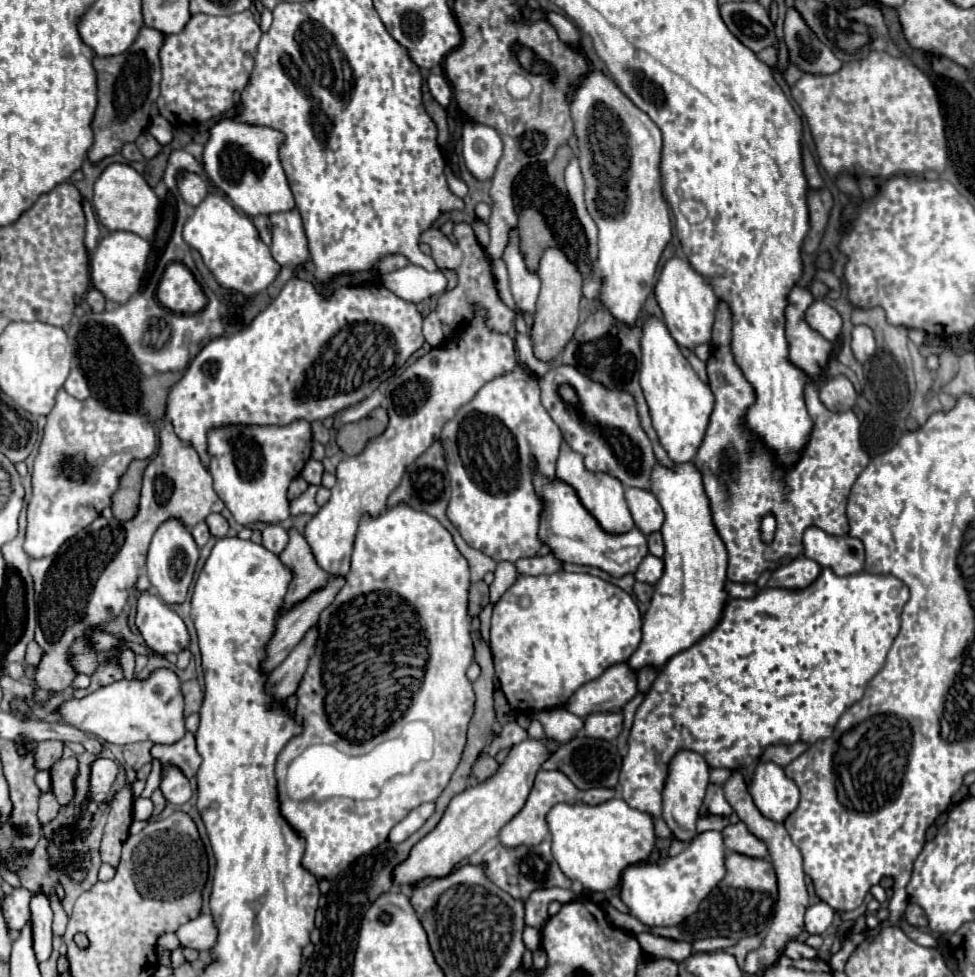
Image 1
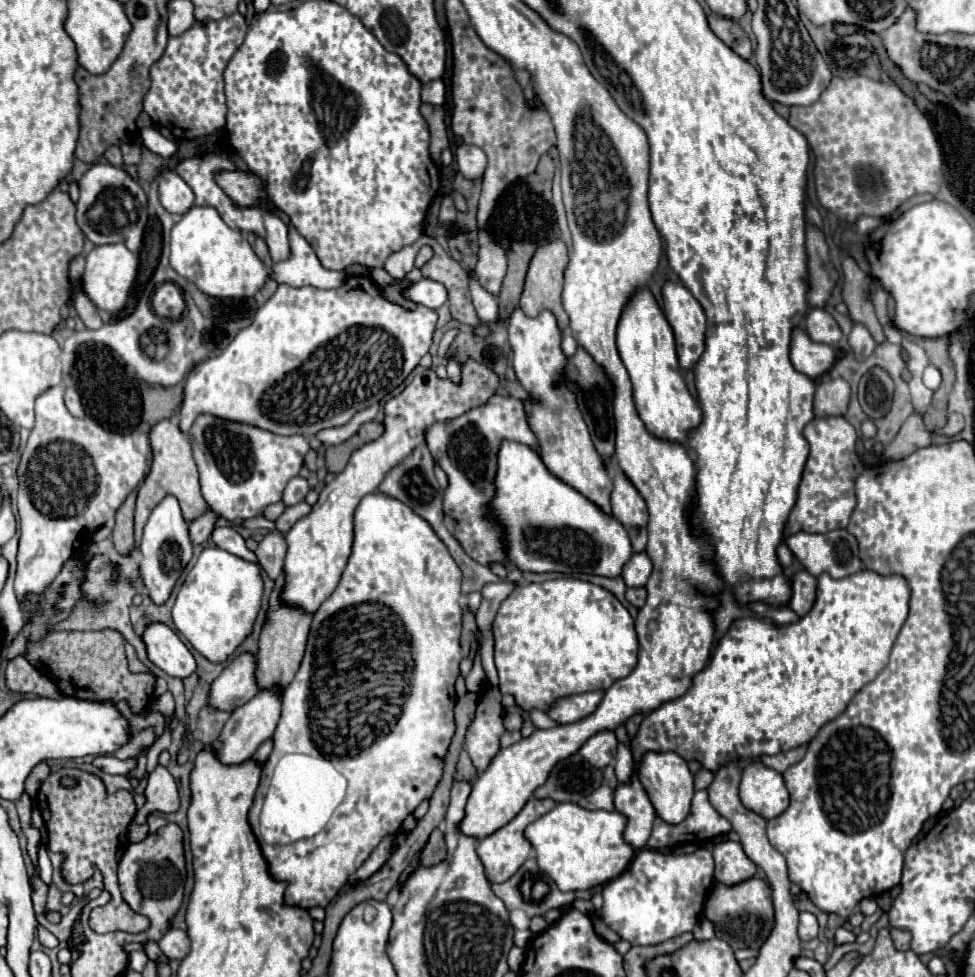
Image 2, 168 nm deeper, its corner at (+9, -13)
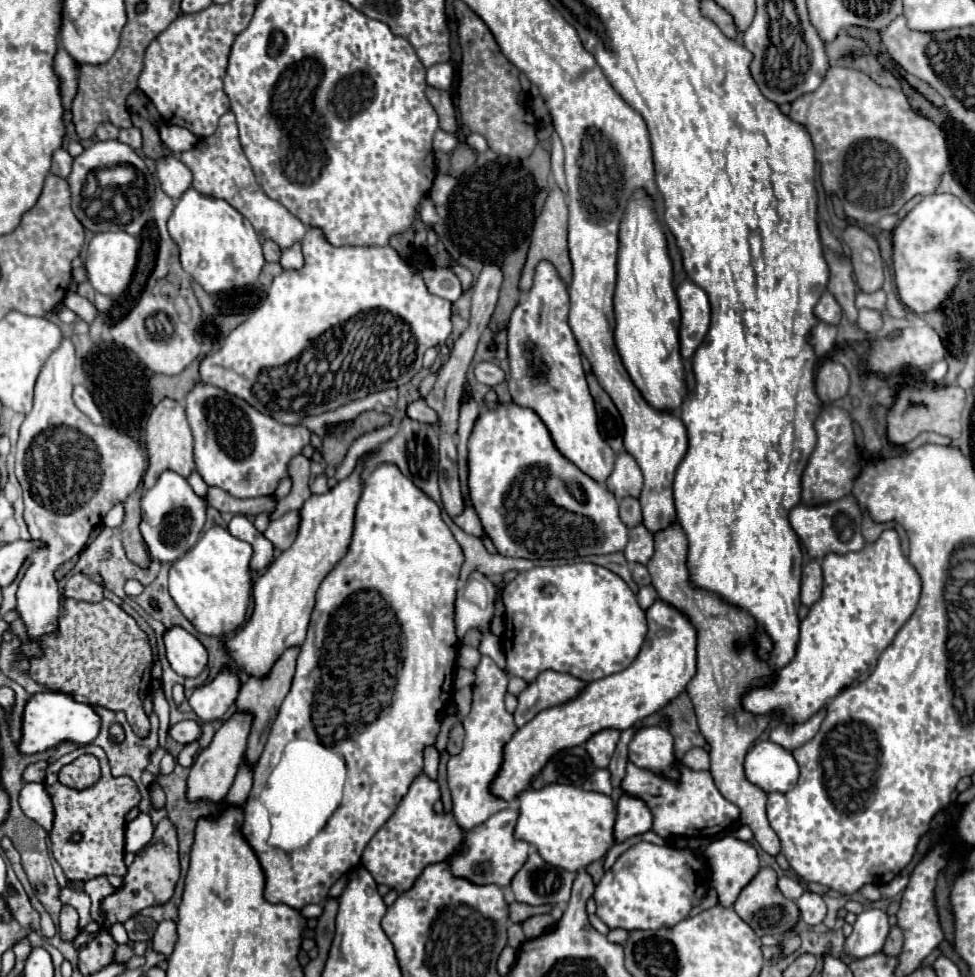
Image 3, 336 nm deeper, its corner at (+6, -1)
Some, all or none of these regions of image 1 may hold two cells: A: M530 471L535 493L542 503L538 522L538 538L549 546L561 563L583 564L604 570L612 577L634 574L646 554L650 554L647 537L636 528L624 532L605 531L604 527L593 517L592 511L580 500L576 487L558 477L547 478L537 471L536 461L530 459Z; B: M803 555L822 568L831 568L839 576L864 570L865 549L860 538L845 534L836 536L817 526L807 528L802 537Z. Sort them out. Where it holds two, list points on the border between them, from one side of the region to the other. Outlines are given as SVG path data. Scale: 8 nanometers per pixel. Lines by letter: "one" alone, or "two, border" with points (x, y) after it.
A: one
B: one

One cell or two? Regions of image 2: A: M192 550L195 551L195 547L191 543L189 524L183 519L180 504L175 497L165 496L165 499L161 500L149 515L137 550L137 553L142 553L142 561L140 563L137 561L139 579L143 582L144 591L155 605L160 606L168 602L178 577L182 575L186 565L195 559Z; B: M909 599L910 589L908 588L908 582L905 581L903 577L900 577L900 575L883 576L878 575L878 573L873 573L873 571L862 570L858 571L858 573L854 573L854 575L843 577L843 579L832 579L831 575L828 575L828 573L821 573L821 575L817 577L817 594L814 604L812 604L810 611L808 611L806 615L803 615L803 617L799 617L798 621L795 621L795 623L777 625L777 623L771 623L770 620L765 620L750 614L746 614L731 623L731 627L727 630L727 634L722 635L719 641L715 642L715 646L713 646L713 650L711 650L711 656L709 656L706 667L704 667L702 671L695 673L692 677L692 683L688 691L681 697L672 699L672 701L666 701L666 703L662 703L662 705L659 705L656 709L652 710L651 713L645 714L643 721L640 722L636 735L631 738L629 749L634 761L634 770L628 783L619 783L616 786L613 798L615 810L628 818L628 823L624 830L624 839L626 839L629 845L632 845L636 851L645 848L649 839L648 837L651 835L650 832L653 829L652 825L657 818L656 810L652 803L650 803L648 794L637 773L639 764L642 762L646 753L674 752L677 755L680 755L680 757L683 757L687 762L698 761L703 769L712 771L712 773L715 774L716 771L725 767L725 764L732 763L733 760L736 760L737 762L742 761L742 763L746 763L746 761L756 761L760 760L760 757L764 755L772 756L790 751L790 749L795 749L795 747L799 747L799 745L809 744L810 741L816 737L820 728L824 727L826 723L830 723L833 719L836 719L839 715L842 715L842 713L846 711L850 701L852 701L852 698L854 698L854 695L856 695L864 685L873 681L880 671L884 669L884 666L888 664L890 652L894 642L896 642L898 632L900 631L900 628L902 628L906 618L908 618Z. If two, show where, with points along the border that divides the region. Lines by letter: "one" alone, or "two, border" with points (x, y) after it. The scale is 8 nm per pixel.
A: one
B: one

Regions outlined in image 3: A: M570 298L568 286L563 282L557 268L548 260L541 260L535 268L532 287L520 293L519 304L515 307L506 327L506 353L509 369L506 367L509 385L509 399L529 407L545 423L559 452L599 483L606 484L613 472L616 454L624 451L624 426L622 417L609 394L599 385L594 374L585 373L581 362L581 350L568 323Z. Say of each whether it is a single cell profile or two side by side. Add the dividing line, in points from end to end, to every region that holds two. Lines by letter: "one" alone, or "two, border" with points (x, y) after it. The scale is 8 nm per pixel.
A: two, border (586, 375), (587, 388), (594, 400), (599, 432), (615, 454)

